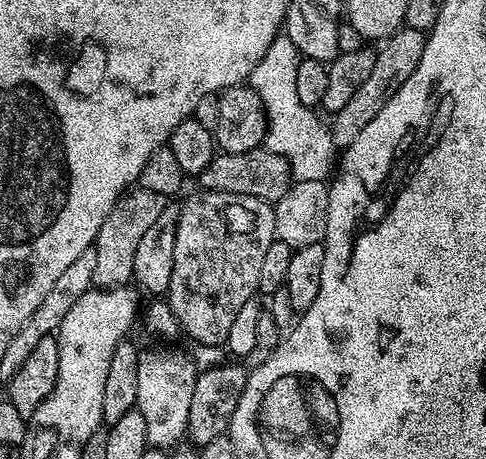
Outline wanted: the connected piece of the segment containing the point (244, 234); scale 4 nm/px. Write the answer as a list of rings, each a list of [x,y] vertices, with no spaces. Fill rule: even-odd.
[[[201,190],[200,195],[192,195],[183,200],[178,217],[178,237],[174,237],[174,274],[170,277],[170,289],[166,296],[174,317],[178,317],[181,332],[193,339],[193,344],[205,347],[219,347],[238,309],[246,301],[254,298],[258,291],[258,272],[262,270],[262,260],[266,249],[270,249],[276,238],[276,216],[273,204],[267,199],[246,197],[238,193],[218,193]]]

